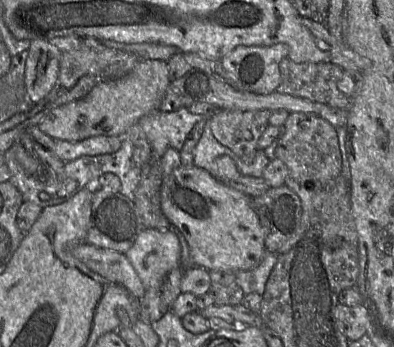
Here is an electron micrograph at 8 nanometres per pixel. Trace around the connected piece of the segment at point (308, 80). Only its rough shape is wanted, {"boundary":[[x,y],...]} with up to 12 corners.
{"boundary":[[327,63],[279,64],[276,91],[350,108],[337,86],[343,69]]}

